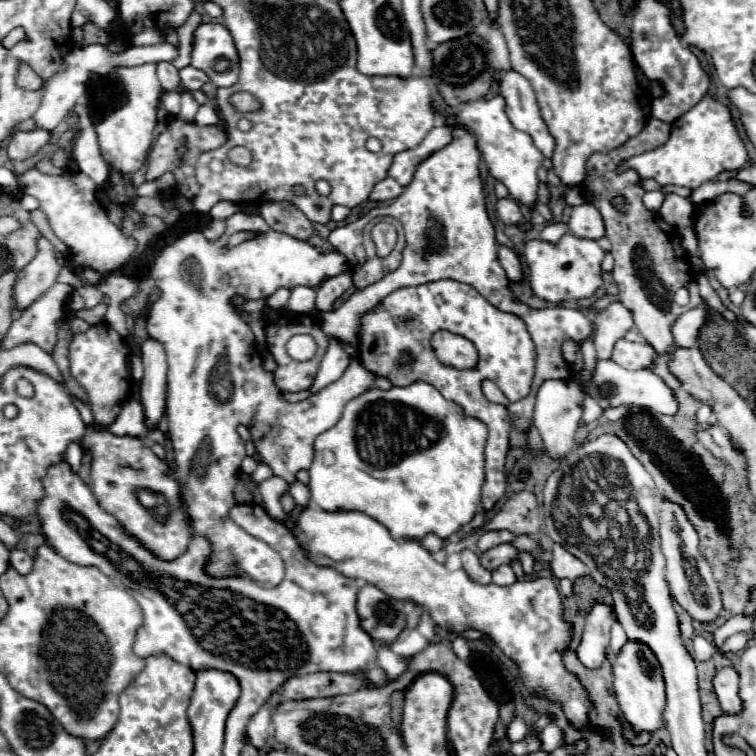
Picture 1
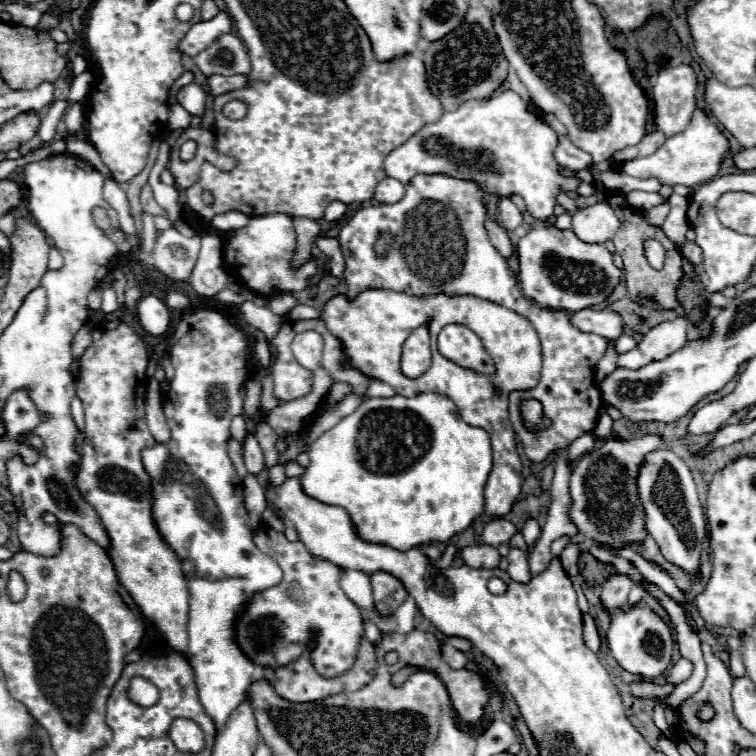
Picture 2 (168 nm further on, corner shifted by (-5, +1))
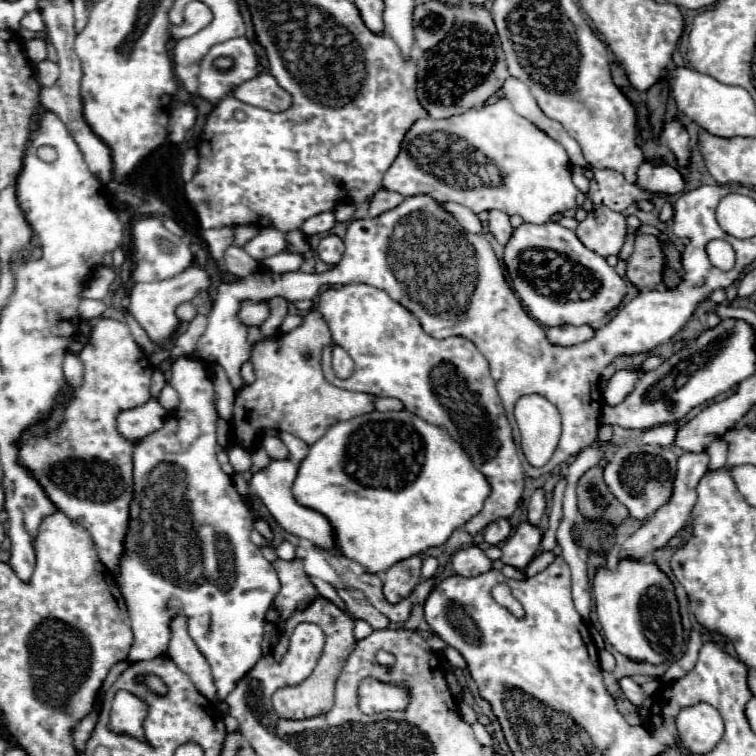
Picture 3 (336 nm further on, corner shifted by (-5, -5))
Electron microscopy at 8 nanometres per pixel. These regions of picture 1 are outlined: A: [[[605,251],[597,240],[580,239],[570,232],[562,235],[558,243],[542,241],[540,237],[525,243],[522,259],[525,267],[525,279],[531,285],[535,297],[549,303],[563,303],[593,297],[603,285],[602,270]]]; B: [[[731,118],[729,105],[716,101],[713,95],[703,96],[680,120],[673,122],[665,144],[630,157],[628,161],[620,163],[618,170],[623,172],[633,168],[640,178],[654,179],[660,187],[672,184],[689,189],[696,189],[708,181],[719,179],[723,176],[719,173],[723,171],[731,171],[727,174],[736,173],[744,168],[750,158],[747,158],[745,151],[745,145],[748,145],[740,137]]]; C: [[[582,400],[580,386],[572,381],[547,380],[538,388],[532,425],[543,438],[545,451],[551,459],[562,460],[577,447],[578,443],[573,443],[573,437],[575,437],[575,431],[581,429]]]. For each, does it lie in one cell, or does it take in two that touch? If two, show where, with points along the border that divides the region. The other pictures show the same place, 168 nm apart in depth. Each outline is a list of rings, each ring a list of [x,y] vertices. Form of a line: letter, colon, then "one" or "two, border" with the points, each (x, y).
A: one
B: one
C: one

